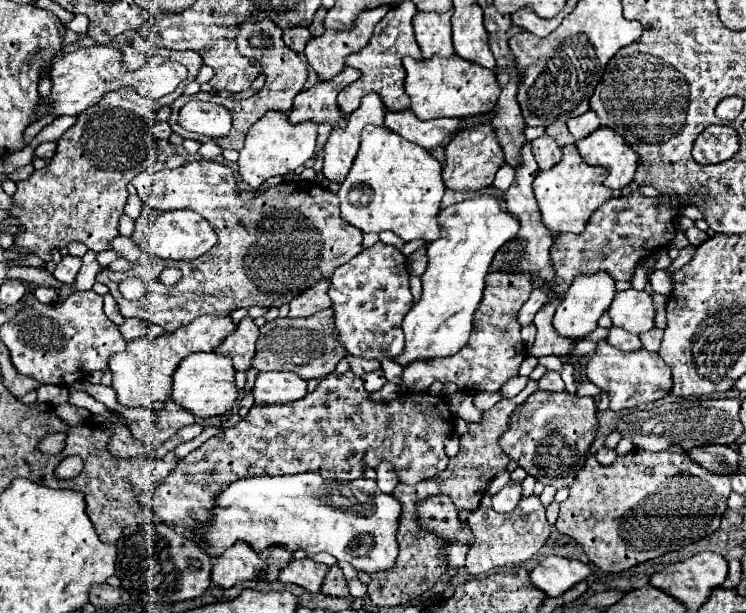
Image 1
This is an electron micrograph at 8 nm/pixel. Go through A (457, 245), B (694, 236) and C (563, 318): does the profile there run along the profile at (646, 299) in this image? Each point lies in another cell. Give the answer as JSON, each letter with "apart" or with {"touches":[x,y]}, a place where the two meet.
{"A":"apart","B":"apart","C":{"touches":[610,302]}}

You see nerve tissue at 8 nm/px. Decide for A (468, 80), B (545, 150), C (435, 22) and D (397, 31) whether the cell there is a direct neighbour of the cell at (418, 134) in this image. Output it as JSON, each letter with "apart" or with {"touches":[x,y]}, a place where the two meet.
{"A":{"touches":[431,119]},"B":"apart","C":"apart","D":{"touches":[397,111]}}

